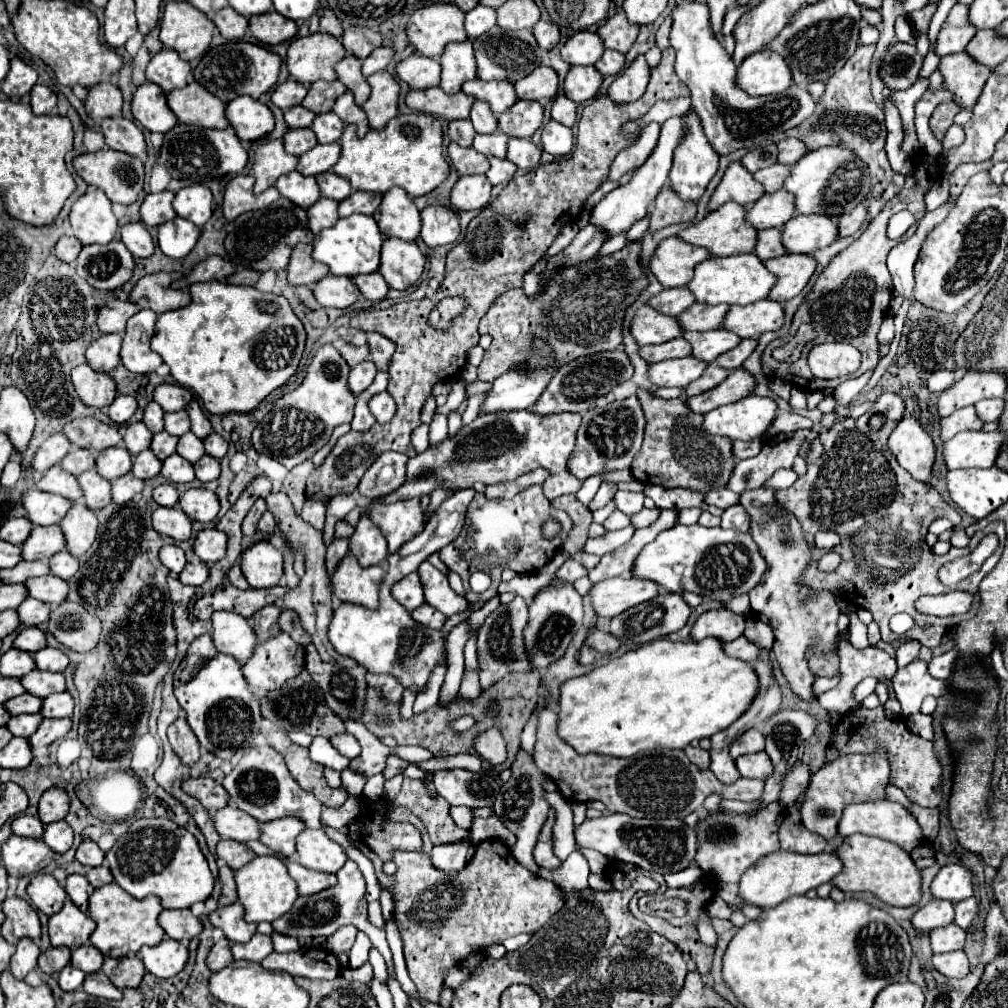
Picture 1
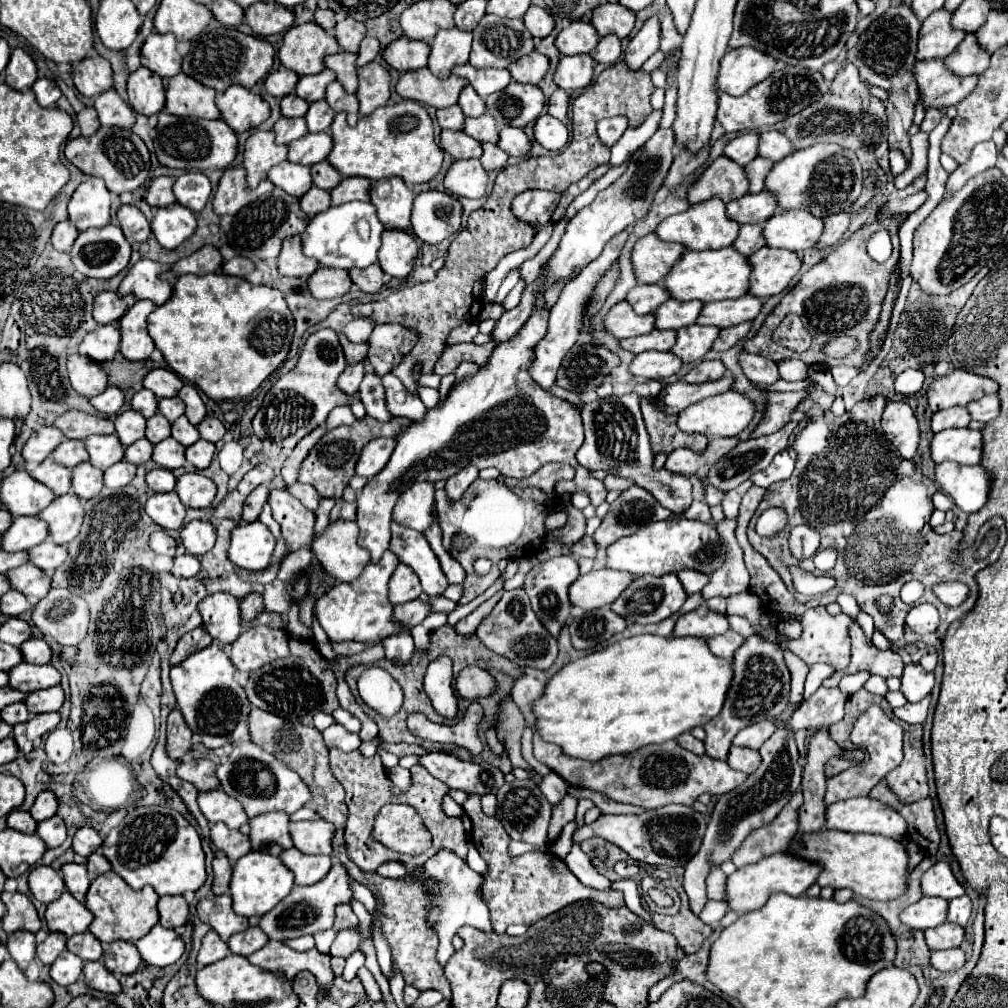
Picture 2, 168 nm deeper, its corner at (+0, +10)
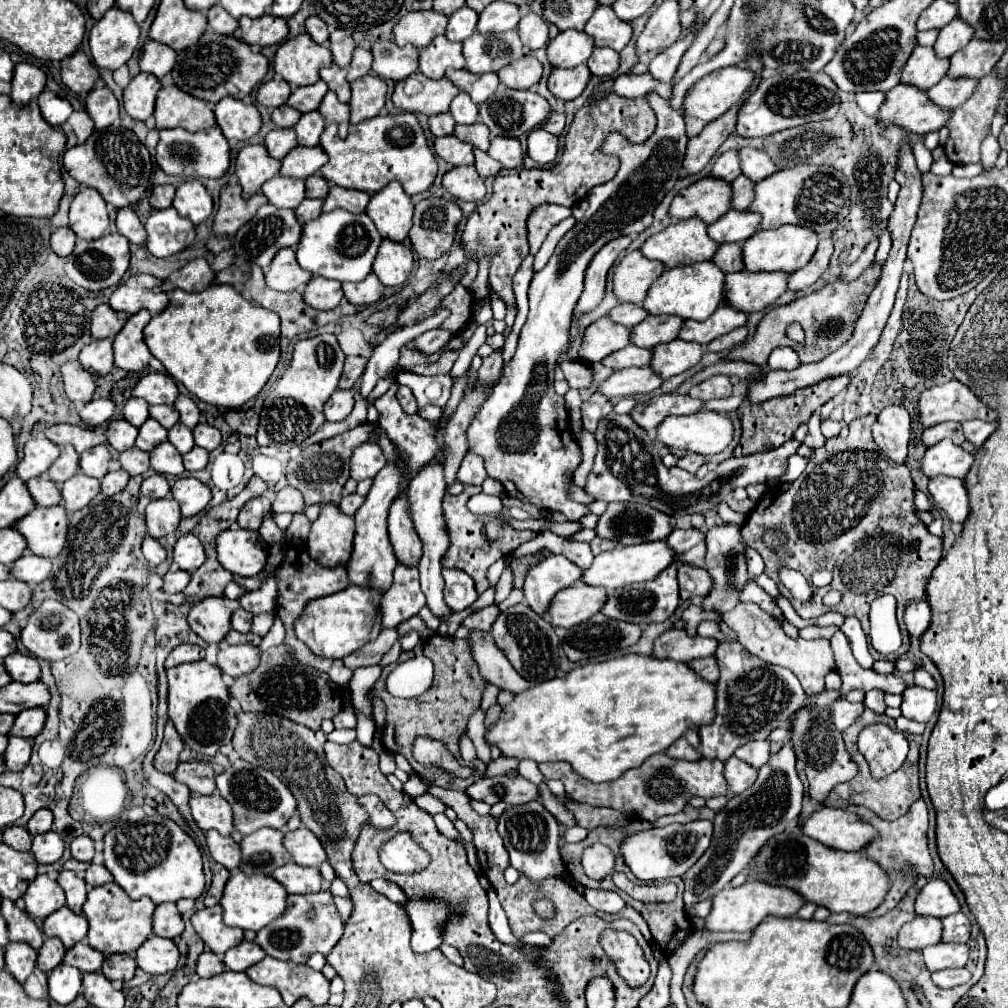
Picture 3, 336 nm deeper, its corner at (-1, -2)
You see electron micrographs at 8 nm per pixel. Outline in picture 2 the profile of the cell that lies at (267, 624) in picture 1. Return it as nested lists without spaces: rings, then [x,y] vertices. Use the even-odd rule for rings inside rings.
[[[251,593],[241,599],[241,619],[243,621],[253,621],[261,611],[263,611],[263,597],[257,593]]]

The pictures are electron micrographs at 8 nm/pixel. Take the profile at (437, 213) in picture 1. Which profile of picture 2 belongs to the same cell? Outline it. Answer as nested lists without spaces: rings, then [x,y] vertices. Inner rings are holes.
[[[425,191],[415,197],[411,225],[423,243],[437,245],[459,231],[461,213],[461,203],[453,195]]]

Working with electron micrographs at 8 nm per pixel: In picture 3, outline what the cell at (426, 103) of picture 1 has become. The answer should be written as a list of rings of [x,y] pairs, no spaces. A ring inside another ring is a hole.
[[[420,71],[416,73],[418,81],[424,85],[422,93],[416,93],[412,97],[408,97],[404,93],[404,83],[396,83],[392,101],[398,109],[410,111],[410,113],[424,113],[424,115],[438,115],[438,113],[446,113],[450,109],[452,99],[460,93],[460,89],[456,89],[456,85],[452,85],[446,77],[444,79],[428,79],[424,77]]]

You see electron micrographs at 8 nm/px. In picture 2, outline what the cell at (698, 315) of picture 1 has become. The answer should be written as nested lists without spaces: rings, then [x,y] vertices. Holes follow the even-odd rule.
[[[669,299],[659,309],[655,309],[655,329],[673,329],[677,331],[679,327],[687,327],[695,323],[695,317],[699,315],[699,309],[703,307],[701,301],[675,301]]]

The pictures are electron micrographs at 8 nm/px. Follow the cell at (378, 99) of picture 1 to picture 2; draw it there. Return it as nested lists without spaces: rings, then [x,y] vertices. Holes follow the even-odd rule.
[[[375,61],[359,69],[359,89],[355,93],[359,99],[359,115],[369,115],[387,103],[391,93],[389,81],[389,71]]]

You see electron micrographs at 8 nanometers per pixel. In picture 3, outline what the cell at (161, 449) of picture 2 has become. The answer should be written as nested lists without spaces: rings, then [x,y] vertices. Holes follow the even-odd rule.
[[[162,443],[150,453],[150,465],[156,473],[162,473],[162,475],[166,475],[166,473],[182,475],[184,473],[182,455],[170,443]]]

